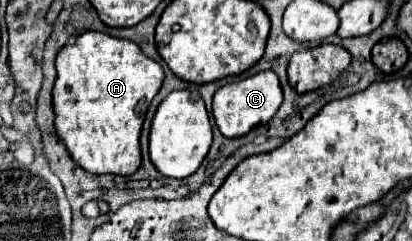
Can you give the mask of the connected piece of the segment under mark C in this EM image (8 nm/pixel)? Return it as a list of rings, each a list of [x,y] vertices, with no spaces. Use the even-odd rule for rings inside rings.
[[[265,70],[251,78],[219,88],[213,96],[213,116],[215,116],[217,128],[225,138],[239,138],[249,134],[255,126],[269,122],[279,110],[281,102],[283,102],[283,92],[279,86],[279,78],[277,74],[273,74],[273,70]]]

